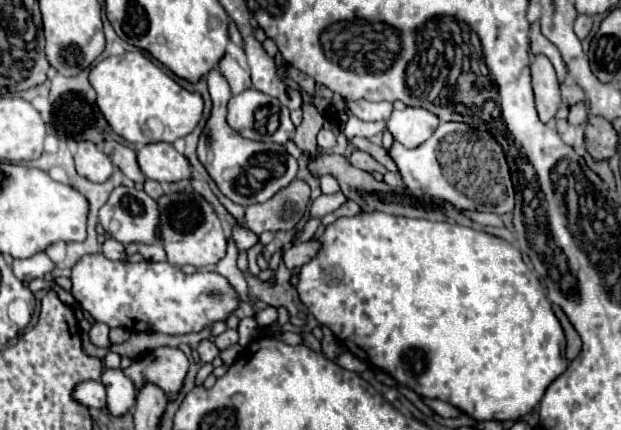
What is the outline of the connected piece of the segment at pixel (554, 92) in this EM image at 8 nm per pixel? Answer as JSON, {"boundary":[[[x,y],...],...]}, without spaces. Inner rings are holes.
{"boundary":[[[545,55],[533,57],[531,77],[533,77],[535,107],[537,107],[539,119],[543,123],[549,123],[557,113],[557,107],[561,103],[561,95],[559,95],[559,81],[555,77],[555,69]]]}

